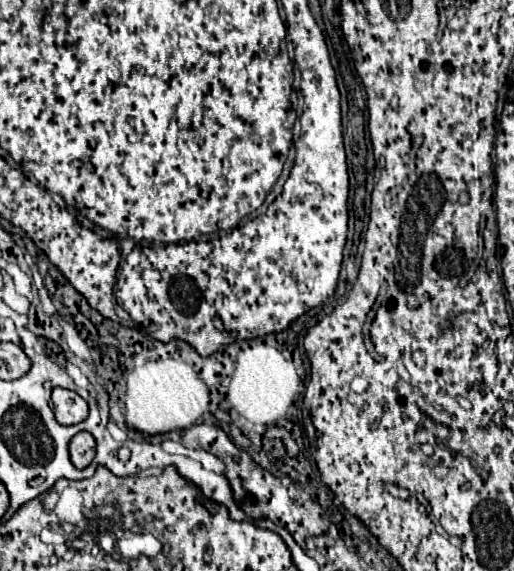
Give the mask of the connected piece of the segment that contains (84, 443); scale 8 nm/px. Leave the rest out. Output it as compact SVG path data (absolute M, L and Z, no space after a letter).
M78 432L70 442L70 458L76 468L86 468L94 460L96 440L90 432Z

